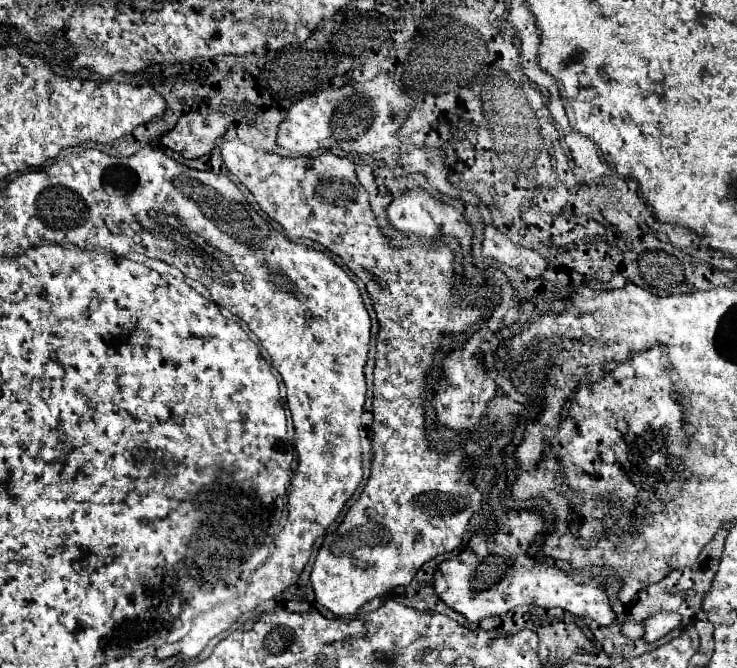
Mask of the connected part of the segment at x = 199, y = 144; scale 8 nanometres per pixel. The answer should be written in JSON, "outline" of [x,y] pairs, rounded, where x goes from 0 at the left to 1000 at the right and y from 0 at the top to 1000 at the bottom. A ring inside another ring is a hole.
{"outline":[[[255,168],[242,180],[236,195],[220,204],[220,216],[250,237],[271,237],[290,225],[312,186],[315,180],[304,168]]]}

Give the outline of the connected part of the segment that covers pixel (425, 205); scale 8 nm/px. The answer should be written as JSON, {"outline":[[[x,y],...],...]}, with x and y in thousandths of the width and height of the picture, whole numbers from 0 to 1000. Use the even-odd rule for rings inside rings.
{"outline":[[[562,278],[532,299],[532,305],[526,308],[526,329],[543,347],[556,347],[578,356],[594,353],[605,329],[616,335],[630,335],[630,344],[638,344],[638,383],[640,383],[643,344],[635,326],[616,308],[608,308],[586,296],[570,278]]]}

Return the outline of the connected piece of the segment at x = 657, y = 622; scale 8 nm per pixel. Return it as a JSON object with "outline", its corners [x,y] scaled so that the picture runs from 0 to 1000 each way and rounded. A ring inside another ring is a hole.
{"outline":[[[893,916],[877,928],[871,928],[874,937],[874,961],[890,961],[901,955],[906,946],[923,940],[925,922],[920,916]]]}

